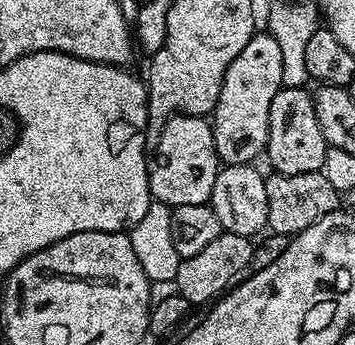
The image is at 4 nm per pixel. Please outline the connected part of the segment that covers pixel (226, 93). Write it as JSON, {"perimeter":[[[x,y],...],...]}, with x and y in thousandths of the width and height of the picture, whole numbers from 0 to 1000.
{"perimeter":[[[718,93],[699,128],[679,142],[676,157],[642,186],[631,212],[628,252],[620,255],[620,284],[597,328],[603,368],[603,414],[614,443],[617,472],[639,481],[701,481],[724,472],[749,443],[755,406],[755,348],[766,290],[777,267],[794,258],[794,212],[800,209],[800,171],[789,165],[789,128],[755,93]]]}

